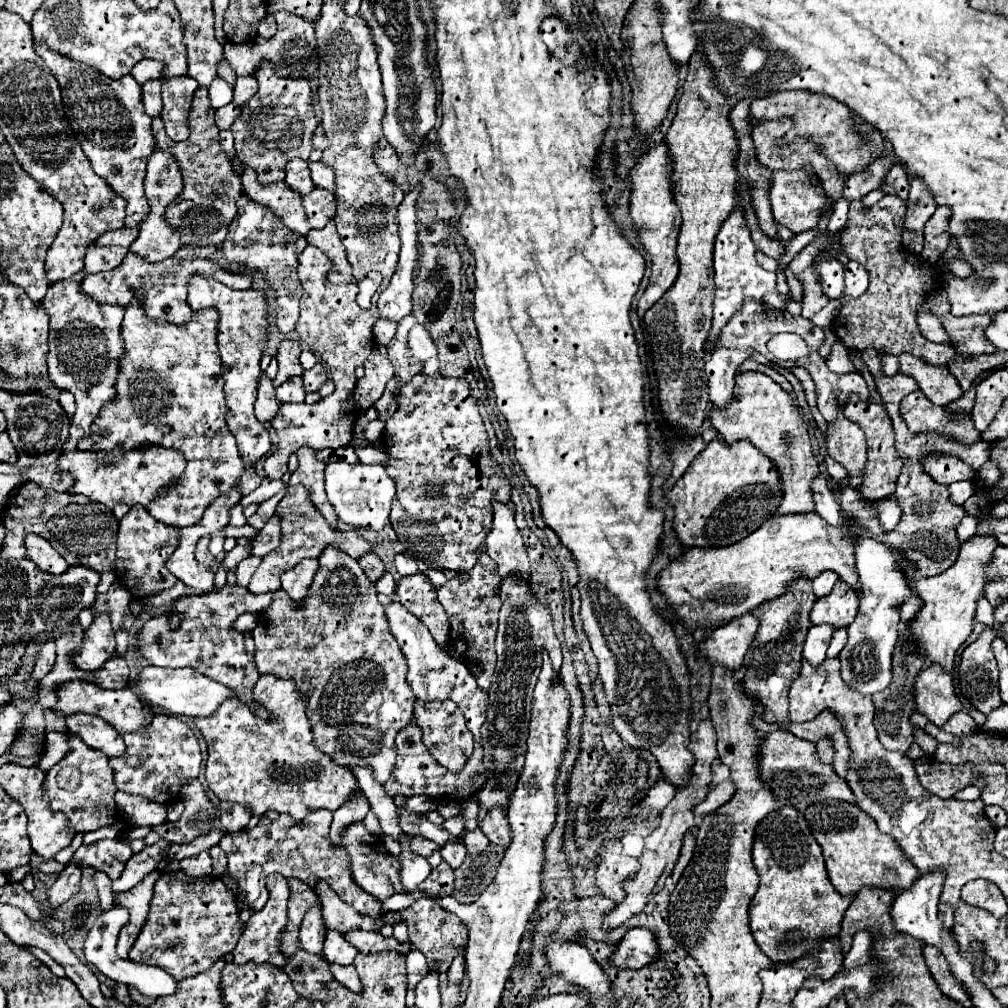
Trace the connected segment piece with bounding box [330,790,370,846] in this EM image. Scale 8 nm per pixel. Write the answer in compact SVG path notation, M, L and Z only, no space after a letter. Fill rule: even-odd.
M360 790L350 800L346 800L338 810L334 810L334 820L332 820L332 826L330 826L332 844L338 846L338 832L342 832L342 828L346 824L362 822L364 816L368 814L368 810L370 810L368 800L366 800L366 796Z

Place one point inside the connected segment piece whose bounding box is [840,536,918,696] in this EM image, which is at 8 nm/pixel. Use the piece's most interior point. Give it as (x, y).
(884, 573)

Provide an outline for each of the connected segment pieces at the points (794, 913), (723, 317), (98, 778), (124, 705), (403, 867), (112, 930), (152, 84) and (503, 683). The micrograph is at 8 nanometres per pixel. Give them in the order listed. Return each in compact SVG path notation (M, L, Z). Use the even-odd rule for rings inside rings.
M782 806L758 822L756 834L754 834L752 862L758 870L760 886L748 906L750 930L752 930L752 936L754 936L756 944L760 946L760 950L774 964L796 962L796 960L804 958L810 950L814 950L822 940L838 936L842 916L844 916L846 908L850 906L850 902L854 900L854 896L844 898L844 896L838 896L838 892L834 892L834 886L830 884L826 868L824 868L822 850L820 850L818 842L814 840L800 810L796 810L792 806Z
M736 208L726 222L722 224L718 236L716 236L716 248L714 248L714 316L712 316L712 328L706 340L706 354L710 356L716 350L718 336L722 328L728 324L728 320L744 306L744 300L756 300L758 304L764 304L764 294L776 290L776 274L768 272L758 266L756 258L756 246L750 238L750 230L744 220L742 208Z
M66 732L66 742L68 742L68 754L56 764L52 766L48 772L46 772L46 778L44 778L44 784L42 784L42 790L46 792L48 800L50 800L50 808L52 810L60 810L66 814L68 818L68 824L76 830L76 832L90 832L90 830L98 830L102 826L110 826L110 824L116 824L118 822L118 816L114 812L114 792L116 792L116 784L114 784L114 778L112 778L112 768L108 766L108 758L82 744L82 740L72 734L72 732ZM62 768L76 768L80 770L82 774L82 780L80 780L80 786L74 788L74 790L64 790L58 786L58 772Z
M72 680L72 682L64 682L58 686L58 698L60 702L56 704L56 712L86 712L86 714L96 714L102 720L106 720L108 724L112 724L120 734L128 734L128 732L136 732L138 728L150 726L150 722L154 720L154 710L140 702L134 692L130 692L128 688L122 690L104 690L92 682L82 682L82 680Z
M402 848L398 862L400 862L400 884L406 892L416 890L428 878L428 874L432 870L428 860L424 856L412 852L410 848Z
M112 908L110 912L98 916L98 920L94 922L94 930L88 932L86 936L86 942L84 942L84 956L86 956L86 962L92 962L104 976L108 976L110 980L116 980L116 982L122 982L126 986L132 986L136 988L142 996L148 996L148 998L162 998L162 996L170 996L178 990L178 980L164 972L162 968L158 966L150 966L150 964L136 964L132 960L122 960L118 958L116 954L116 942L118 934L124 926L128 918L128 912L124 908Z
M148 80L142 84L142 102L144 102L144 110L148 116L160 116L162 110L162 100L160 100L160 80Z
M502 580L500 600L502 600L502 608L500 608L498 634L496 634L498 660L488 690L488 716L480 730L482 746L484 746L486 782L478 792L478 802L484 812L496 806L506 810L510 796L518 784L524 766L532 692L540 674L542 652L544 650L548 652L554 670L560 670L562 666L560 642L554 634L550 612L546 612L546 608L542 608L542 604L534 600L530 586L522 584L522 580Z

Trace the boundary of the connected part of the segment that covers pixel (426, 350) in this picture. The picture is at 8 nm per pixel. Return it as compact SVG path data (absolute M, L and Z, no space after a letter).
M416 324L410 330L410 334L408 334L408 348L416 354L412 358L416 362L420 362L422 366L426 364L426 360L430 360L432 356L436 356L436 346L434 346L430 334L424 328L420 328L420 324Z

